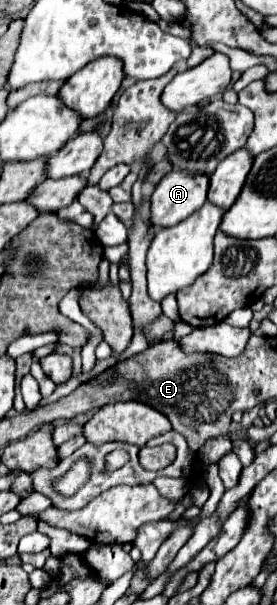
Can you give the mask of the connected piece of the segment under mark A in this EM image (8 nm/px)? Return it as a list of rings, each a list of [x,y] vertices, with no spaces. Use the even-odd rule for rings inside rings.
[[[180,168],[166,174],[158,182],[150,198],[152,204],[150,222],[154,226],[168,228],[188,218],[206,202],[208,180],[210,178],[204,172],[194,174]]]

